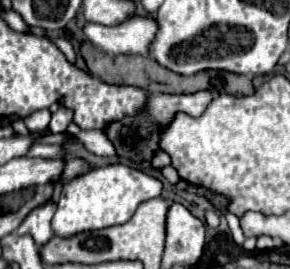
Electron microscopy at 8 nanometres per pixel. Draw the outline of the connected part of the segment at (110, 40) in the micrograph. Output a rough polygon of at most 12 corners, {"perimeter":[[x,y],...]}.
{"perimeter":[[132,17],[82,31],[110,57],[150,53],[158,25]]}

